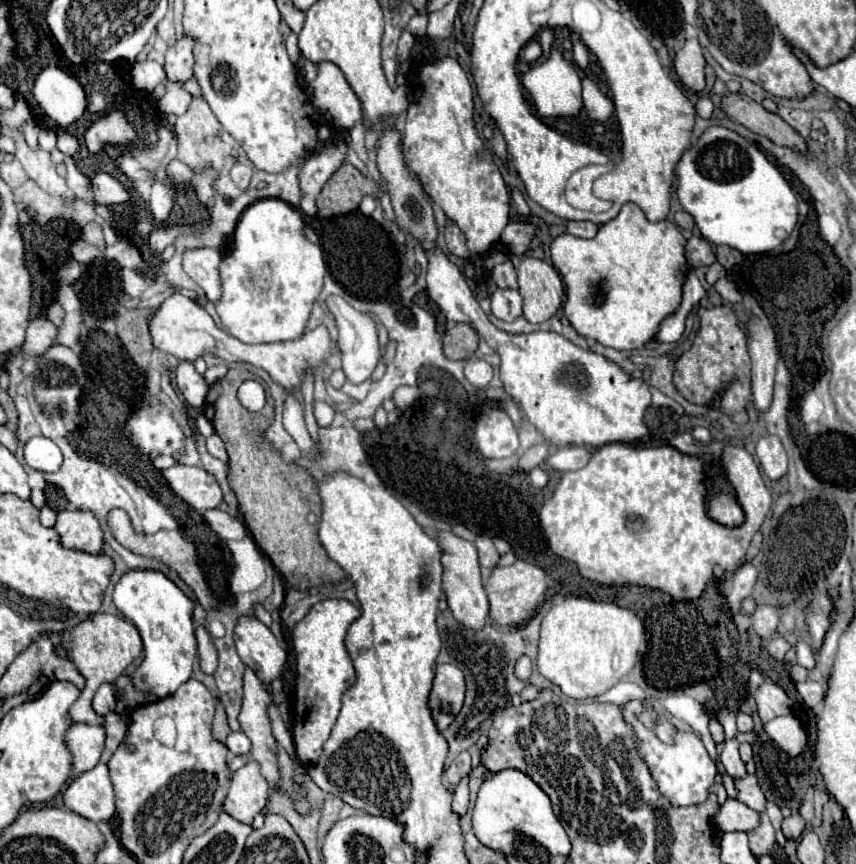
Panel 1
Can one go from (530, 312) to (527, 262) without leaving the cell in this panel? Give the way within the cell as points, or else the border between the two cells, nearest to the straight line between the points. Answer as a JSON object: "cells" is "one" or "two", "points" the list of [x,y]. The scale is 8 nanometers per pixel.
{"cells":"one","points":[[523,273]]}

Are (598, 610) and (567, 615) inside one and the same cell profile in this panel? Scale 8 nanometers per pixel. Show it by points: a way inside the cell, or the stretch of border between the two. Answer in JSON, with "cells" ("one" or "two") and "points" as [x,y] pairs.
{"cells":"one","points":[[583,608]]}

